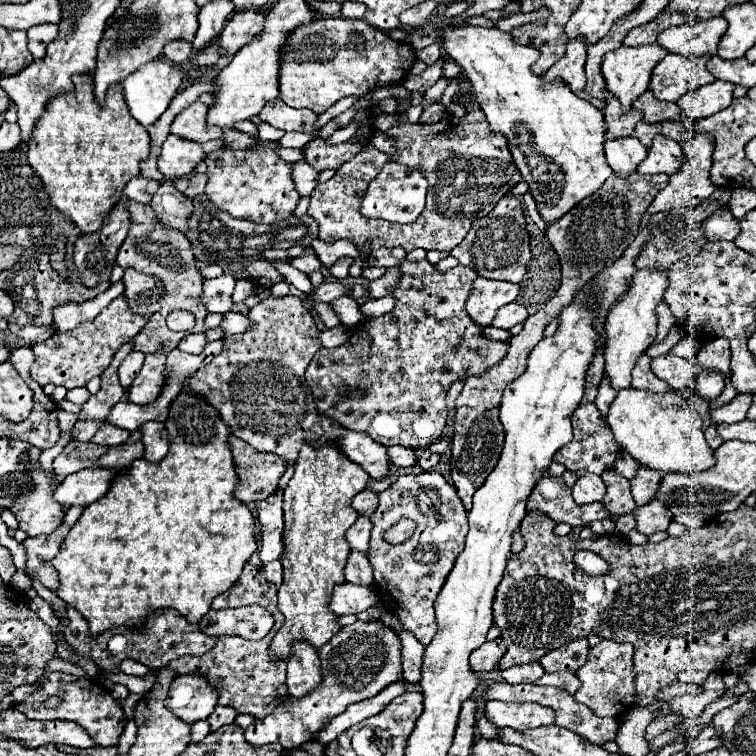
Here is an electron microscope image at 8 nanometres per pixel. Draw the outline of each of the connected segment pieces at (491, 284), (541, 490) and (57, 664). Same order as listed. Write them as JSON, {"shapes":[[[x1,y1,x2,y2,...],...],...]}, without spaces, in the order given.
{"shapes":[[[478,277,472,283,472,291,466,301,466,311,478,325,490,325,496,311,512,303,518,297,518,293,520,287,514,283]],[[548,473,532,489,528,497,528,509,538,509,552,517,556,523,568,523,570,527,582,527,590,521,612,519,608,517,608,509,604,507,604,503,576,505,571,488,566,487,562,479,550,477]],[[54,655,54,659,50,659,50,663,48,663,48,667,46,667,46,673,44,673,44,675,56,673,56,671,70,673,70,675,78,675,78,677,88,677,88,675,86,675,86,671,82,671,80,667,76,667,76,665,72,665,72,663,68,663,68,661,64,661,64,659,60,659,58,655]]]}

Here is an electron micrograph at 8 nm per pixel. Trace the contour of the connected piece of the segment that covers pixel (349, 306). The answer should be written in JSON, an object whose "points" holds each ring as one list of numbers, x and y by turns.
{"points":[[344,295,344,297,338,297,336,301,332,301,332,307,336,311,336,315,340,317,342,325,346,327,352,327,352,325,358,325,364,317,358,309,358,303,350,297,350,295]]}

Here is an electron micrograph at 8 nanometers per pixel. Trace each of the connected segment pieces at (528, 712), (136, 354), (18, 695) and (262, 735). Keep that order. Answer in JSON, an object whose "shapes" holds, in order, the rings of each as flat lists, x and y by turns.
{"shapes":[[[488,701,484,713,496,727,512,727,516,731,552,725,556,719,556,711,536,703]],[[132,351,132,353,124,359,124,363,120,365,118,375,120,375,120,383,122,383,124,389,132,383,132,379,134,379,136,373,140,371,142,361,144,361,144,353,142,353,142,351]],[[36,681,36,683,32,683,32,685,24,685,24,687,16,687,16,691,12,691,12,699,14,699,14,703,20,703,20,701,24,701,30,693,34,693,36,689,40,689,40,683]],[[356,621,348,627,342,627,328,643,318,649,318,655,322,661,320,685,308,691,308,695,304,695,302,699,286,697,272,715,256,719,244,731,244,737,250,745,280,743,288,751,298,749,304,743,314,741,316,735,348,705,370,699,390,683,402,679,400,639,392,629,384,627,380,621]]]}

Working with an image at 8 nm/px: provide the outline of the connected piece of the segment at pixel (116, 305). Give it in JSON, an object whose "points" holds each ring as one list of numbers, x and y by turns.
{"points":[[120,295,92,323,82,323,80,327,68,333,54,333,50,339,32,345,36,361,30,369,30,375,40,385,54,383,54,385,64,385,66,389,84,387,92,377,102,375,102,371,112,361,114,353,124,343,128,343,146,325,146,321,148,317,134,315,126,305,124,295]]}

